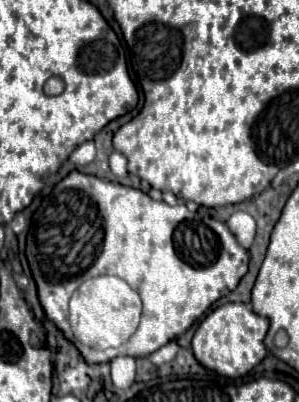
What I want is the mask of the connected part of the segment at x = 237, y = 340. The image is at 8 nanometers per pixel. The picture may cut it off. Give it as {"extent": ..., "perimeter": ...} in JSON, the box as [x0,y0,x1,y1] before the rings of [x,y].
{"extent":[192,302,268,378],"perimeter":[[[226,302],[218,308],[214,308],[204,322],[200,322],[194,338],[192,338],[192,350],[196,360],[222,376],[238,378],[248,374],[256,364],[260,364],[266,356],[264,348],[264,336],[268,332],[268,320],[258,316],[250,306],[240,302]]]}

